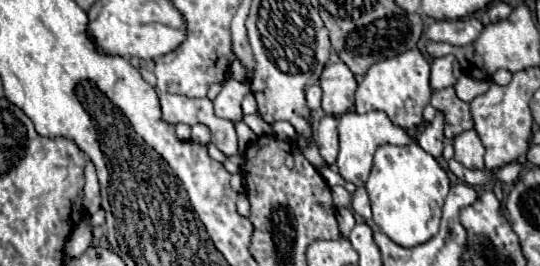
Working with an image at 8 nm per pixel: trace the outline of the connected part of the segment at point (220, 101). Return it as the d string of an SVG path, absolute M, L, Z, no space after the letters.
M226 79L226 83L222 83L222 91L214 99L214 113L216 113L216 117L228 119L232 123L238 123L242 119L240 103L242 103L242 97L246 93L250 93L250 85L248 83Z

